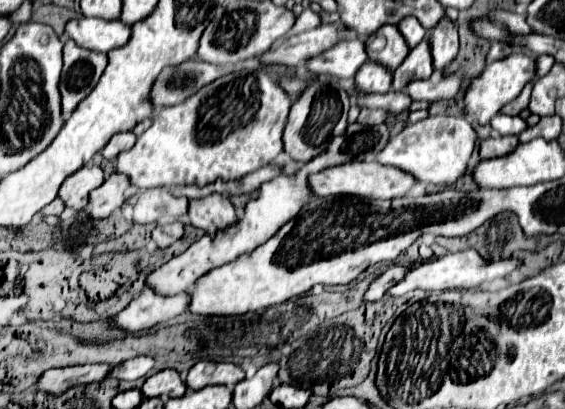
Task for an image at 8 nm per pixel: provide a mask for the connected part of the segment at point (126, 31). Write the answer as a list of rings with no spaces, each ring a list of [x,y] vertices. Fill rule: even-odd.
[[[81,17],[67,23],[65,35],[75,39],[77,45],[85,49],[109,53],[111,49],[123,47],[129,41],[131,27],[119,19],[105,21],[95,17]]]

